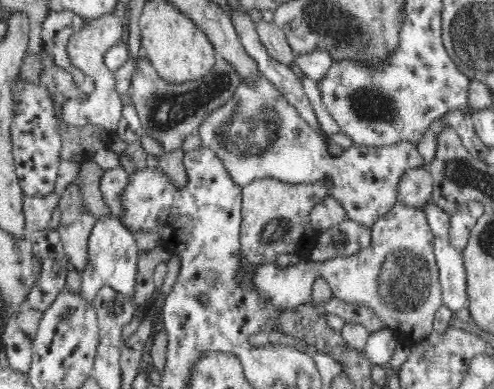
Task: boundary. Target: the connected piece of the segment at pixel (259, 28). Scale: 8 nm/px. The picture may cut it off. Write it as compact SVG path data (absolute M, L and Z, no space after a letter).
M259 18L259 22L256 23L256 32L268 50L268 54L278 62L290 67L292 61L295 61L296 55L280 27L274 21L266 22Z

